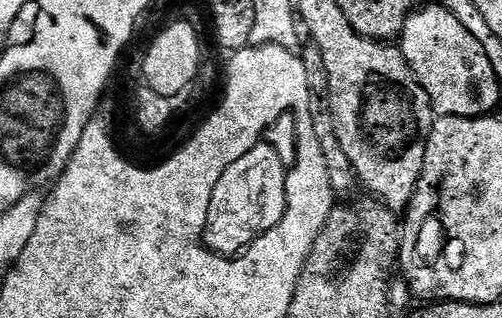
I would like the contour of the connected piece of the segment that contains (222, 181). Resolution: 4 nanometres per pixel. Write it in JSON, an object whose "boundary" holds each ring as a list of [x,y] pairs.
{"boundary":[[[267,142],[253,146],[217,180],[209,202],[203,245],[222,257],[235,257],[283,219],[287,210],[288,166]]]}

